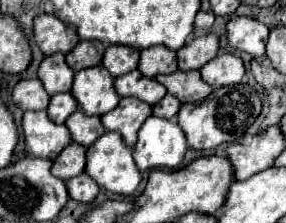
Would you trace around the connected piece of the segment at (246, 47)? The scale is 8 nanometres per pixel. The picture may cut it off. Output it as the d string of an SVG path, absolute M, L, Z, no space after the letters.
M239 16L227 22L229 44L239 52L249 52L253 58L261 58L265 54L267 36L269 36L269 26L255 18Z

